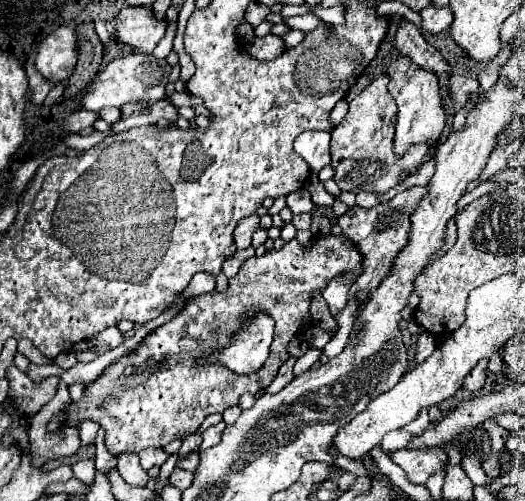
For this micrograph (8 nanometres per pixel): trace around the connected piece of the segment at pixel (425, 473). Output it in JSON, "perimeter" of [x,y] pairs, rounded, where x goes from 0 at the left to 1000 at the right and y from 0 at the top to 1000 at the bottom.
{"perimeter":[[[811,892],[811,896],[792,896],[792,900],[770,896],[770,900],[750,900],[743,916],[770,936],[773,956],[781,964],[811,968],[819,948],[846,940],[853,904],[846,892]]]}

